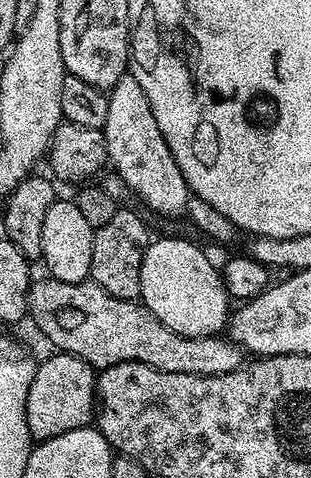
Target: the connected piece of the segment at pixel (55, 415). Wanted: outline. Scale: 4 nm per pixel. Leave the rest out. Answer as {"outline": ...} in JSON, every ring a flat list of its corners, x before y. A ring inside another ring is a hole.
{"outline":[[50,353,43,363,39,362,34,369,32,385,28,389,28,405,26,416,28,417,28,429,31,440,41,441,60,437,60,433,72,433,72,429,91,426,96,415,96,371,90,364,80,357,65,353]]}

